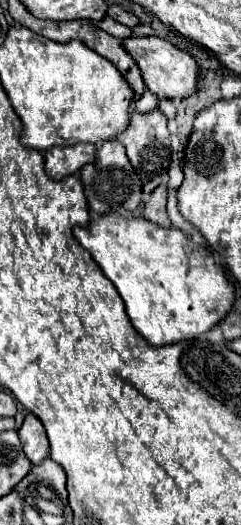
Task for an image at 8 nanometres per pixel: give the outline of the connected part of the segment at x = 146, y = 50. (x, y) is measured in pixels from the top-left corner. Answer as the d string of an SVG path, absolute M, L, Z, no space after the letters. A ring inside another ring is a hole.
M130 36L120 40L120 44L138 64L146 88L154 92L158 98L186 98L198 90L200 72L196 60L184 50L172 46L168 40L162 40L158 36L144 36L144 38Z

